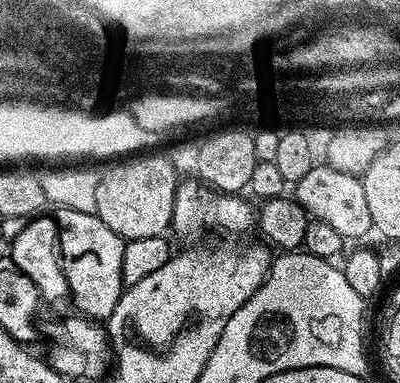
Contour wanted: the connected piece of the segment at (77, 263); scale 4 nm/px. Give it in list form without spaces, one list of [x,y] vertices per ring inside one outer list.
[[[62,207],[56,213],[55,219],[59,233],[61,265],[65,271],[65,280],[69,283],[68,295],[73,296],[74,306],[81,311],[78,313],[97,322],[108,321],[123,291],[121,279],[125,240],[94,213]]]

